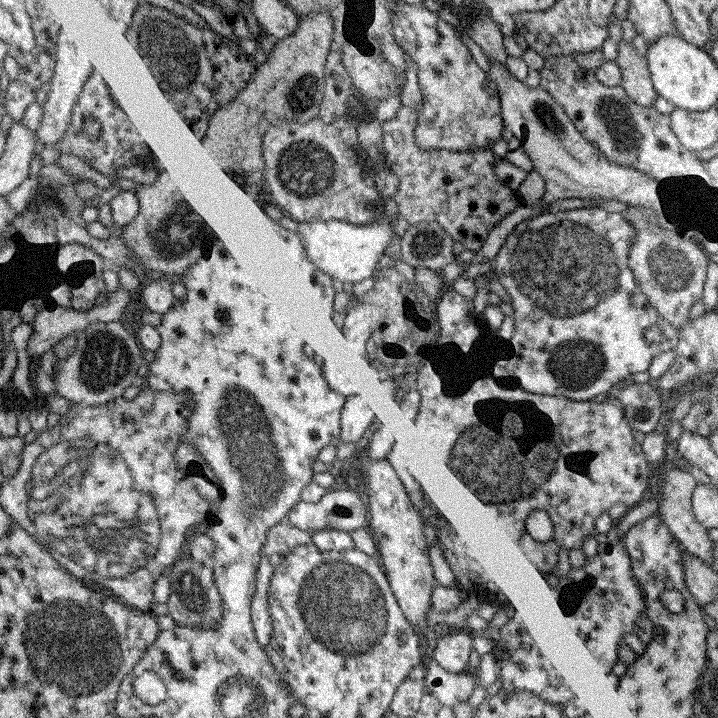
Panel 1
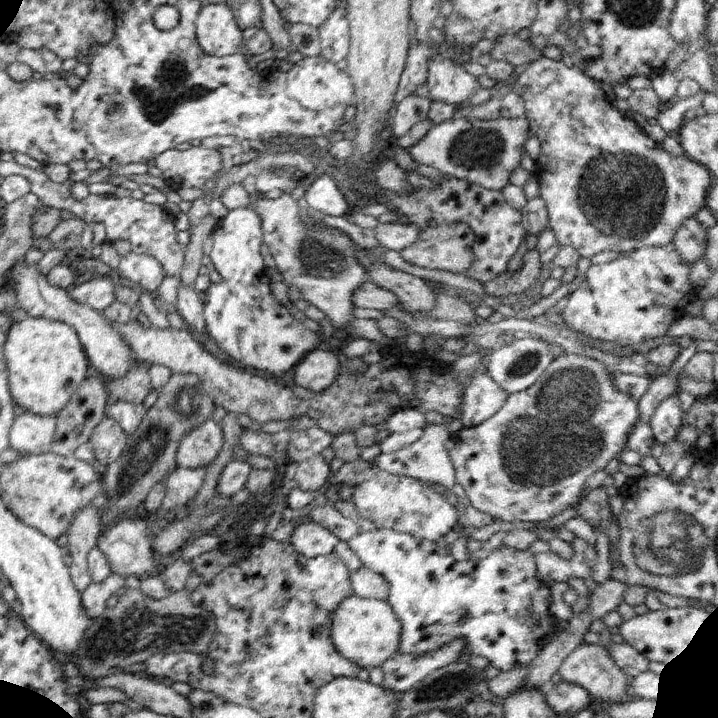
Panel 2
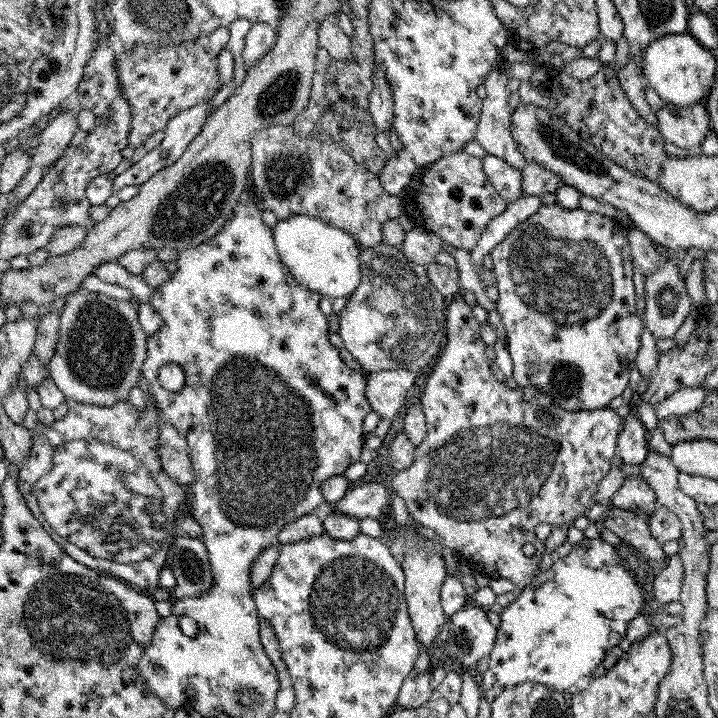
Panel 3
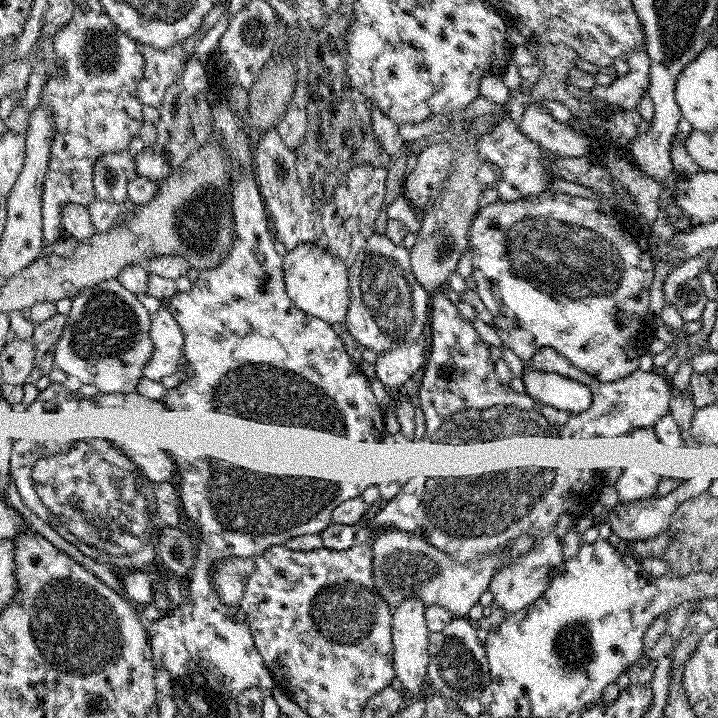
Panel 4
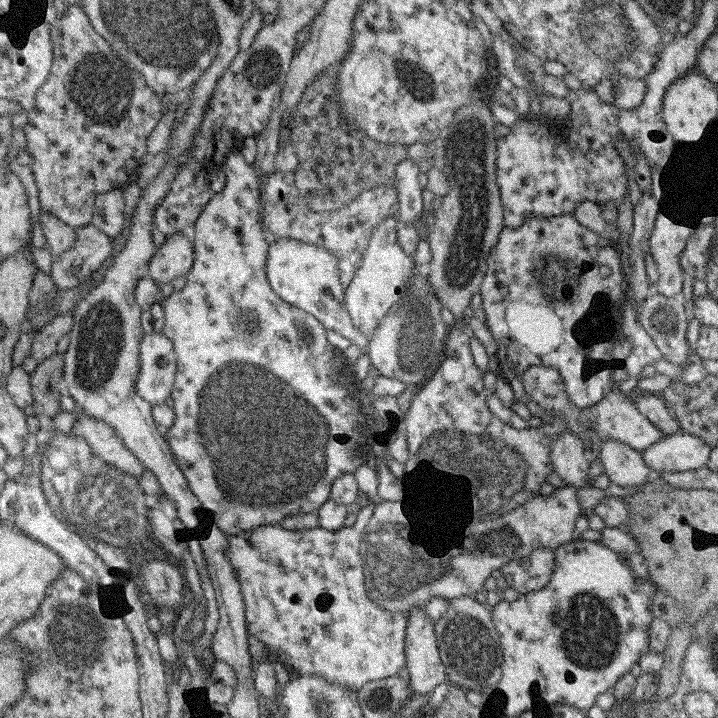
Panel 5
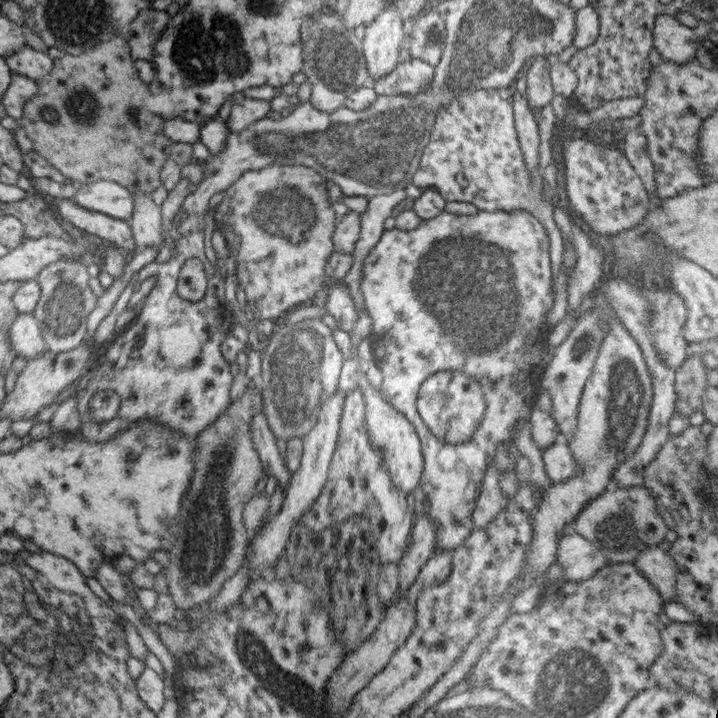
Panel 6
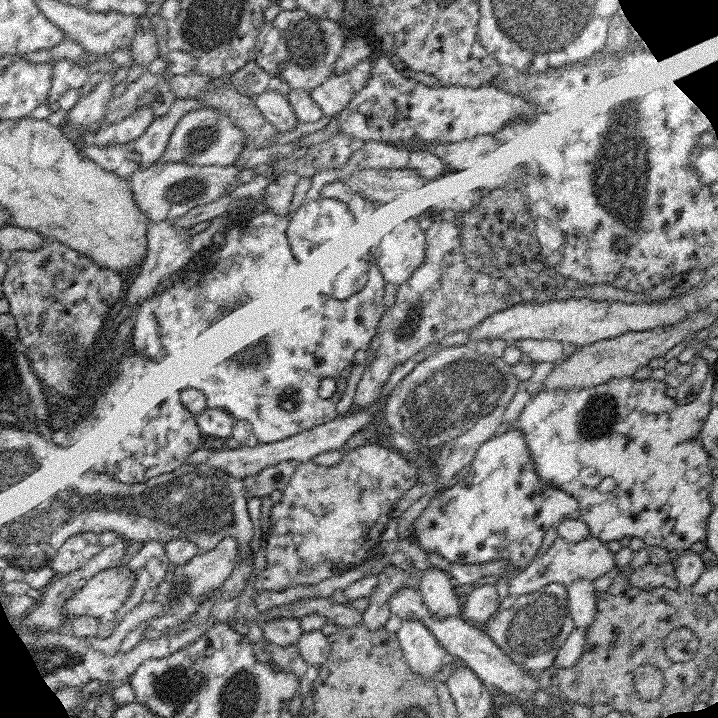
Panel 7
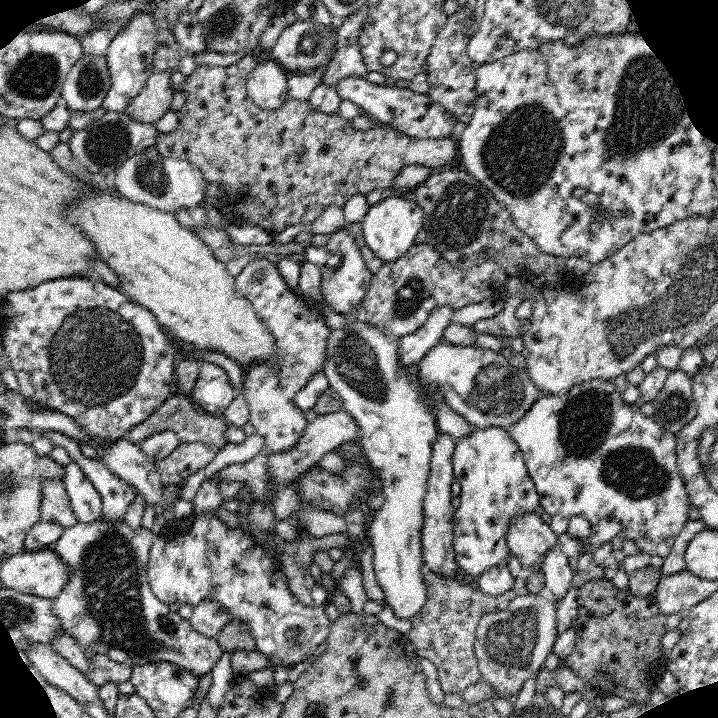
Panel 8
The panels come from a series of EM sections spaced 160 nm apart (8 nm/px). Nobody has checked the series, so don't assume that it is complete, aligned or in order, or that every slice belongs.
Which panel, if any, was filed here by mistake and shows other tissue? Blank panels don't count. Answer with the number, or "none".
2

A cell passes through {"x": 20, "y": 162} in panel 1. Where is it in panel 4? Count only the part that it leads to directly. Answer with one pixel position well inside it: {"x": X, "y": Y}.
{"x": 8, "y": 157}

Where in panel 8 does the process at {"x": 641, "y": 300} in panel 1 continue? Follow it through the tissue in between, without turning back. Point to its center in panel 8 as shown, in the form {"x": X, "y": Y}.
{"x": 489, "y": 470}

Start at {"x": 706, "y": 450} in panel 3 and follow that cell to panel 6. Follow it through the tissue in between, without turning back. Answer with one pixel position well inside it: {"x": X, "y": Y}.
{"x": 107, "y": 197}

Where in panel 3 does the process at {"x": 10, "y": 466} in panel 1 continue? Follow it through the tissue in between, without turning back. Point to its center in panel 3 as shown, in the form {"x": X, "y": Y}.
{"x": 16, "y": 440}

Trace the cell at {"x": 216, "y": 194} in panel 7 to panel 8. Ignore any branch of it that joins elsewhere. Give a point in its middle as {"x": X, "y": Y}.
{"x": 171, "y": 185}

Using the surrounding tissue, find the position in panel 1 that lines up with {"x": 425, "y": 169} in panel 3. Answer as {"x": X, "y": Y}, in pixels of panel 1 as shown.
{"x": 431, "y": 165}

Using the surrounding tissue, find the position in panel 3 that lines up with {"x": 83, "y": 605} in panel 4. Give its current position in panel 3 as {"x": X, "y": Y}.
{"x": 82, "y": 600}

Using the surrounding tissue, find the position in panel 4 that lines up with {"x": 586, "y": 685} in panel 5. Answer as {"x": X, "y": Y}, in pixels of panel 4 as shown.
{"x": 571, "y": 702}

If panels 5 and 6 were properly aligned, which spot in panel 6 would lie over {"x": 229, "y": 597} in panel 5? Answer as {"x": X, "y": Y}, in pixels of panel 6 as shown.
{"x": 537, "y": 157}

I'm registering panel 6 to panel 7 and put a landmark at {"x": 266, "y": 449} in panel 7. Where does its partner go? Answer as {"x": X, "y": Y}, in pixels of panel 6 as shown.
{"x": 371, "y": 223}

